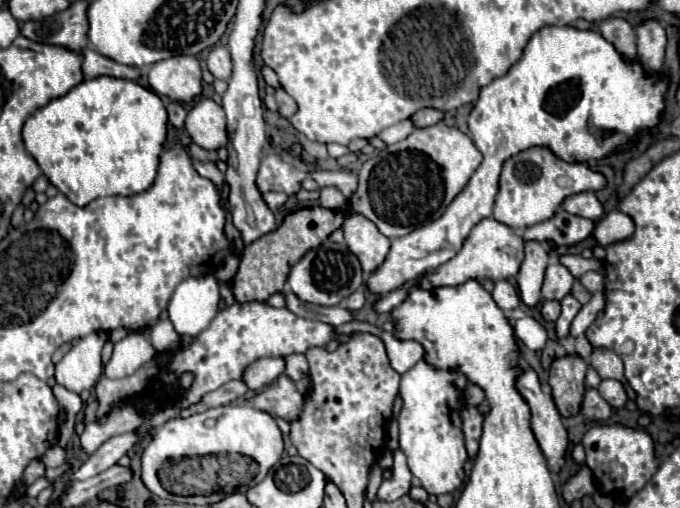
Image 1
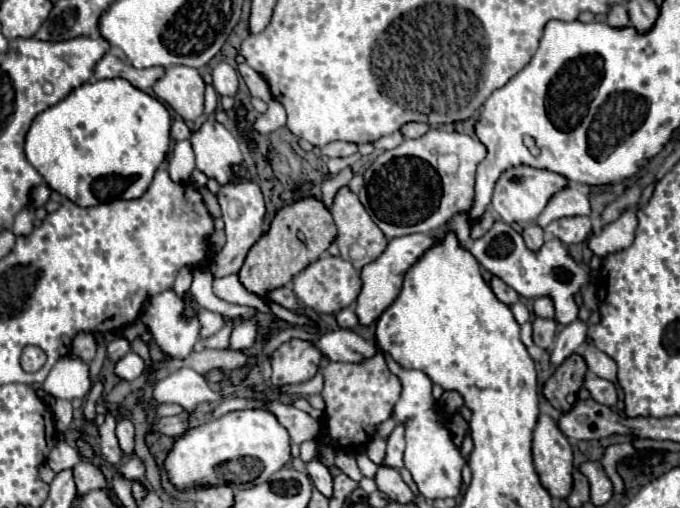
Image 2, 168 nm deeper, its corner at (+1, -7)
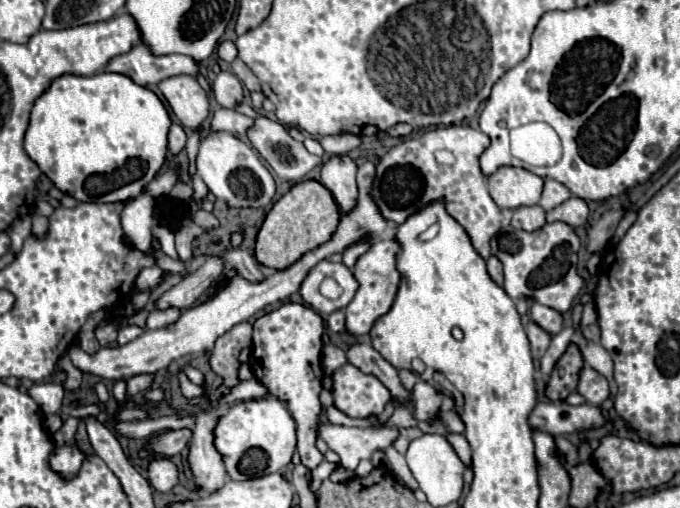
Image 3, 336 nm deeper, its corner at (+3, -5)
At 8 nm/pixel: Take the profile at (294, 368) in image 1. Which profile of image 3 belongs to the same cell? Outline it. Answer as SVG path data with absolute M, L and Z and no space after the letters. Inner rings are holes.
M286 303L280 309L260 317L254 323L254 341L252 341L252 357L250 367L260 383L264 383L270 391L270 397L276 397L286 403L298 433L298 453L302 465L308 469L316 469L324 459L316 449L316 433L314 425L318 425L318 415L322 413L322 405L318 401L318 393L322 389L322 317L300 303Z

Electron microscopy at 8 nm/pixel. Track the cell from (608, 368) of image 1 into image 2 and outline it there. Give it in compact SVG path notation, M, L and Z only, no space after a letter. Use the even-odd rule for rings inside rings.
M586 343L580 351L580 355L584 357L586 365L588 365L588 371L592 371L594 375L602 377L602 379L608 379L615 383L618 392L618 398L620 401L624 400L624 393L618 383L616 382L616 361L612 361L604 351L596 349L592 343Z

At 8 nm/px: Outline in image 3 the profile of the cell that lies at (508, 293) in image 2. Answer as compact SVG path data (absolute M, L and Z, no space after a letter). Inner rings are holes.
M490 255L490 259L488 259L488 273L490 273L490 277L494 279L494 283L496 283L498 287L502 287L502 263L500 263L496 257L492 257L492 255Z

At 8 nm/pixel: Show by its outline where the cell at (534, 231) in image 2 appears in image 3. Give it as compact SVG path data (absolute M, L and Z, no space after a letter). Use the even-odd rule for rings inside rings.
M534 205L534 207L522 207L522 209L514 209L514 217L512 217L512 227L516 229L524 229L528 233L538 231L546 225L544 221L544 209Z

